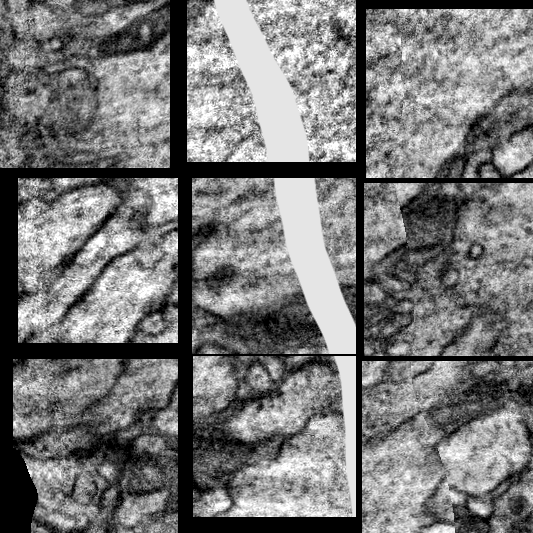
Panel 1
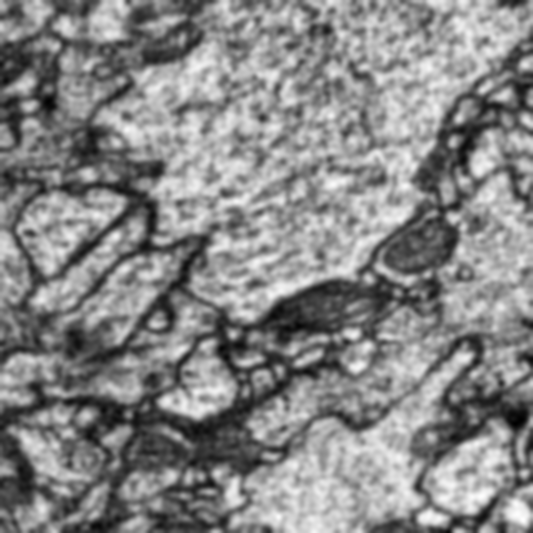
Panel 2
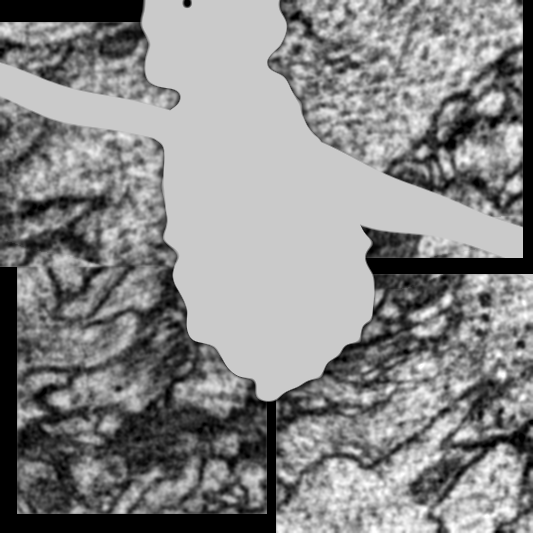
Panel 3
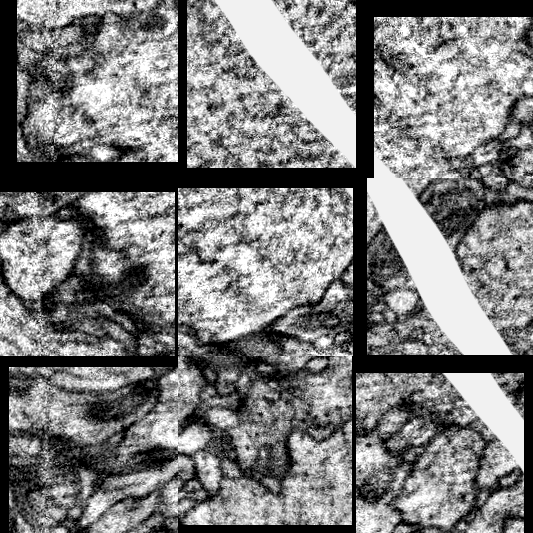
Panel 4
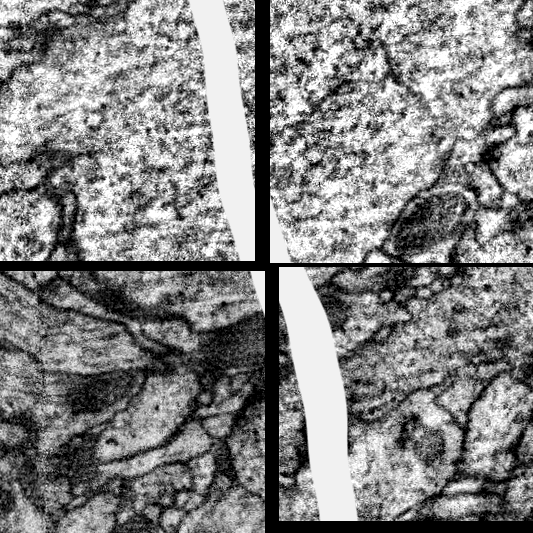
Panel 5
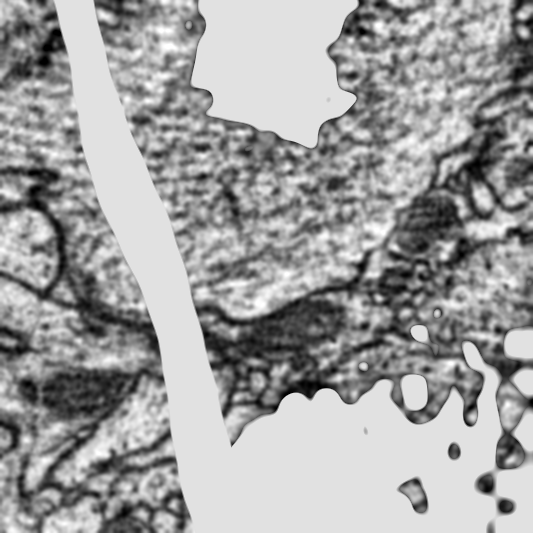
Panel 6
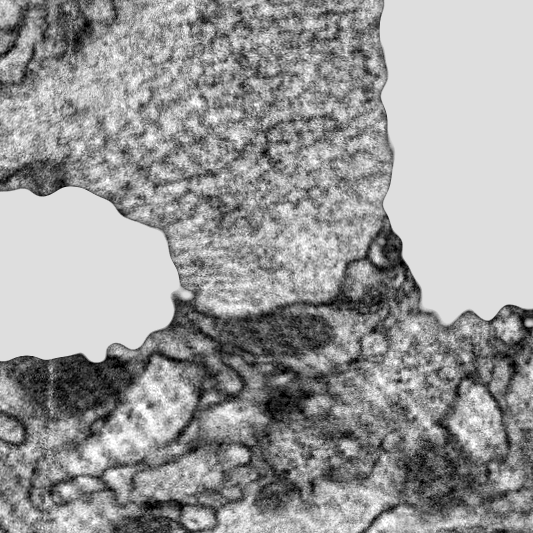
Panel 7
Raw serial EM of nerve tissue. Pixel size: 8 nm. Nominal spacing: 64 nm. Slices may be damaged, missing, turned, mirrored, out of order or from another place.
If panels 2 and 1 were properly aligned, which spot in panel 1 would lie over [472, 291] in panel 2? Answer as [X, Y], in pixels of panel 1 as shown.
[485, 271]

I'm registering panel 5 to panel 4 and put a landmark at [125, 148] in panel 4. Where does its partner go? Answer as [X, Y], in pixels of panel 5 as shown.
[91, 150]

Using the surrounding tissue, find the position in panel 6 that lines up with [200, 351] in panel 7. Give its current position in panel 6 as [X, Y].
[230, 359]

